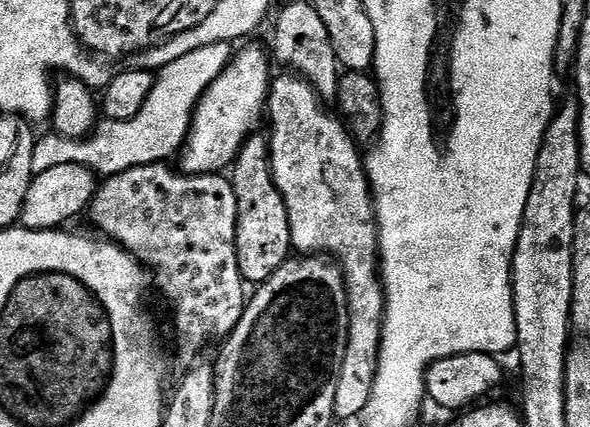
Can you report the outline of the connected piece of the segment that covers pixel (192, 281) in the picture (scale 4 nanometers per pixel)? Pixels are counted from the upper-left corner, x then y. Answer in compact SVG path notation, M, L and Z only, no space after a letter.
M166 163L141 165L105 178L90 200L88 218L103 238L122 246L137 261L151 270L152 281L158 284L164 300L174 312L174 333L178 336L178 353L193 362L198 352L213 337L225 339L240 323L246 310L248 289L242 280L236 255L236 219L238 196L229 176L216 173L179 175Z

